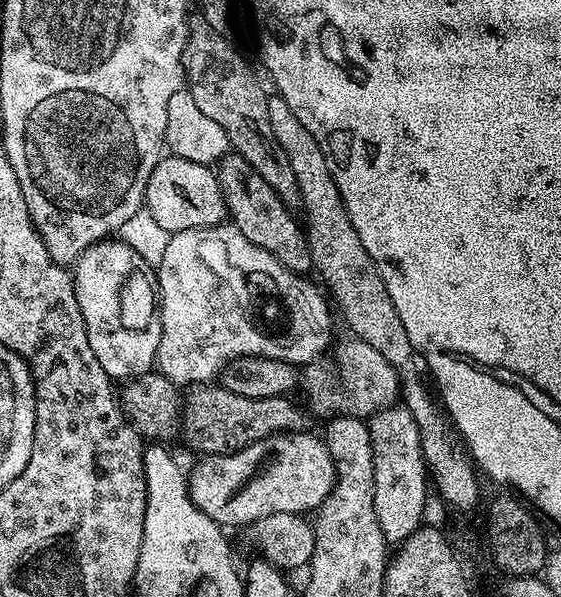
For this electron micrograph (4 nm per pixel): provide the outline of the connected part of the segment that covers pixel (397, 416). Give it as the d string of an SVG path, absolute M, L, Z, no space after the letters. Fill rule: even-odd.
M380 409L368 418L374 468L374 506L380 531L387 543L401 543L415 533L424 521L428 504L428 474L420 447L420 431L409 409Z

